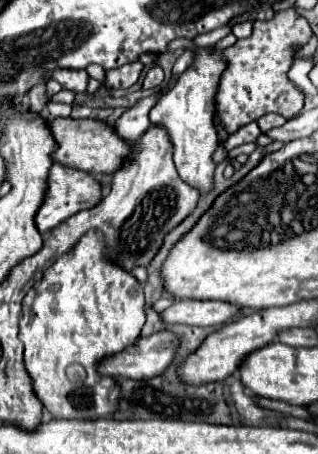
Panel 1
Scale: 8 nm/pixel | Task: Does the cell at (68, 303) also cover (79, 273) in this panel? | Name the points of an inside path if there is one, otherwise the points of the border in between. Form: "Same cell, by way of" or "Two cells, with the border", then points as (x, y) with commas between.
Same cell, by way of (72, 291)

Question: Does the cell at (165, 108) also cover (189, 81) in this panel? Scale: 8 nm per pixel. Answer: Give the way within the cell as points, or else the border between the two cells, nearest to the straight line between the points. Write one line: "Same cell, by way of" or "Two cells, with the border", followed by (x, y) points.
Same cell, by way of (177, 106), (182, 96)

